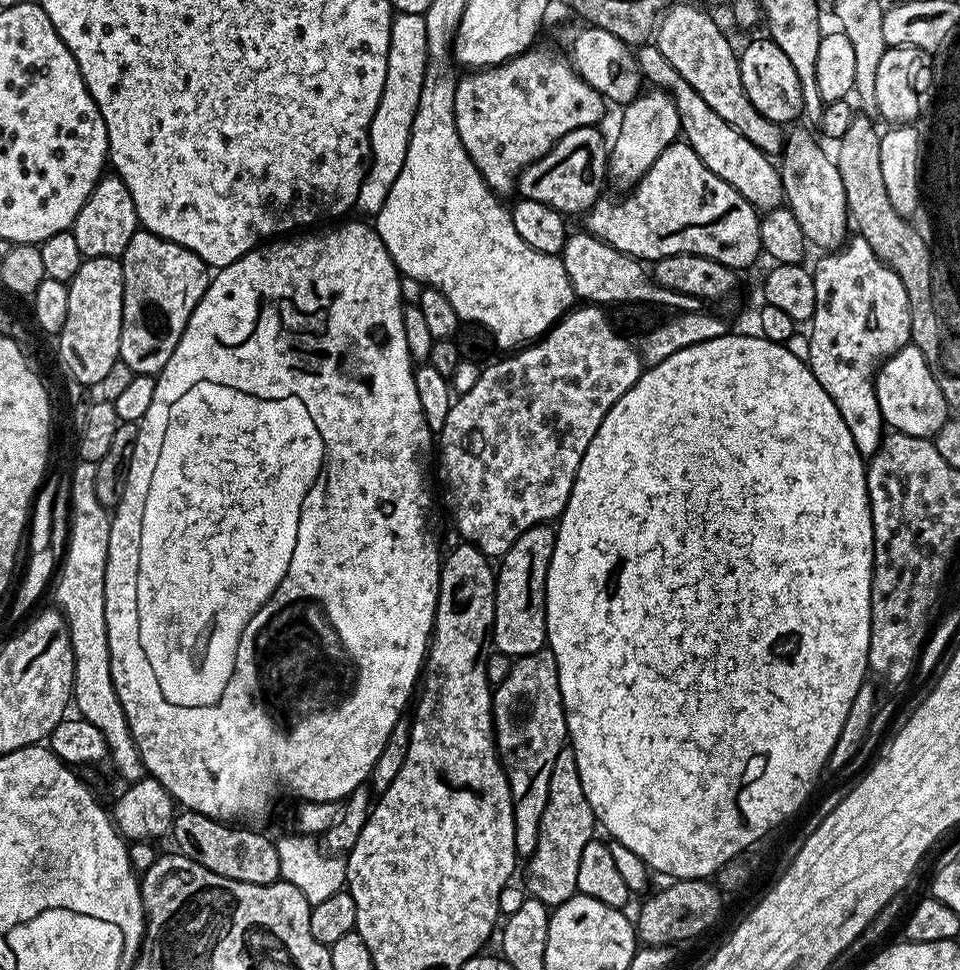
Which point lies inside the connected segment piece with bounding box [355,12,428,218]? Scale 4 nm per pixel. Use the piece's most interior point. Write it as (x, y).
(406, 61)

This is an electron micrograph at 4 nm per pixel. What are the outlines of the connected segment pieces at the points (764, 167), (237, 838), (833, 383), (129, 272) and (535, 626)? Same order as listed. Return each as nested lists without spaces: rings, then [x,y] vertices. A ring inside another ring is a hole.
[[[649,42],[637,47],[634,55],[641,77],[647,83],[648,80],[652,83],[649,85],[669,92],[672,96],[672,101],[678,106],[683,139],[692,147],[694,154],[702,158],[706,170],[714,170],[714,174],[718,174],[722,182],[734,186],[734,190],[738,190],[738,194],[742,194],[742,198],[746,198],[746,202],[750,202],[757,213],[763,214],[781,207],[785,203],[784,187],[780,169],[773,157],[754,146],[754,142],[742,138],[742,134],[738,134],[738,130],[734,130],[730,122],[722,122],[722,118],[718,118],[718,114],[714,114],[714,110],[706,106],[705,100],[698,95],[698,90],[694,90],[694,86],[690,86],[690,82],[686,82],[686,78],[682,78],[682,74],[678,74],[678,70],[674,70],[670,62],[666,62],[666,54],[662,54],[655,43]]]
[[[188,809],[179,811],[173,821],[171,837],[181,855],[205,866],[214,874],[252,885],[270,885],[280,880],[281,866],[276,843],[248,826],[235,826]]]
[[[853,235],[839,248],[821,256],[824,257],[817,262],[812,272],[816,305],[810,321],[812,333],[808,336],[806,363],[814,378],[822,382],[822,390],[830,394],[843,421],[850,427],[854,446],[858,447],[860,456],[868,460],[877,452],[886,430],[881,407],[878,406],[876,371],[889,356],[905,348],[911,341],[910,302],[906,298],[906,286],[902,286],[902,278],[898,278],[898,274],[894,274],[894,270],[883,264],[874,250],[870,250],[870,242],[866,242],[866,238]]]
[[[138,230],[130,238],[122,257],[124,265],[124,301],[122,302],[122,338],[120,360],[138,376],[160,375],[178,346],[190,314],[206,294],[210,269],[186,246],[170,242],[152,232]]]
[[[551,523],[535,524],[533,528],[526,530],[517,538],[514,546],[510,546],[510,550],[499,561],[491,643],[495,651],[501,652],[506,657],[529,656],[545,647],[548,639],[546,634],[546,574],[550,570],[550,558],[554,554],[555,541],[556,529]]]

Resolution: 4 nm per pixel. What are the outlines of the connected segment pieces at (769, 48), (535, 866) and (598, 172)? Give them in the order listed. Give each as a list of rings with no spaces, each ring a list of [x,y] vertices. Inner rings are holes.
[[[770,38],[763,39],[752,40],[744,49],[739,49],[742,86],[746,90],[746,98],[750,98],[758,114],[770,118],[770,122],[788,126],[799,121],[796,119],[801,119],[804,110],[800,79],[798,74],[794,74],[794,65],[790,63],[790,58],[782,54],[780,47]]]
[[[565,746],[554,758],[554,770],[550,770],[550,790],[546,798],[546,810],[542,812],[542,826],[538,830],[538,846],[534,854],[527,857],[528,892],[531,899],[556,908],[570,897],[577,895],[578,862],[586,842],[594,839],[597,831],[596,815],[582,794],[582,778],[578,778],[578,762],[571,746]]]
[[[593,126],[591,128],[579,128],[578,130],[570,130],[570,134],[566,134],[559,140],[555,146],[550,149],[542,158],[538,158],[534,161],[530,166],[526,166],[520,172],[520,179],[518,181],[518,192],[521,197],[525,200],[533,200],[534,202],[546,202],[546,206],[550,206],[554,210],[558,210],[559,212],[563,212],[565,217],[573,218],[572,216],[576,216],[579,214],[586,214],[593,205],[596,204],[597,200],[601,199],[602,193],[600,192],[604,188],[604,180],[606,184],[606,177],[608,176],[608,154],[610,151],[609,145],[606,143],[606,136],[604,140],[604,136],[600,133],[601,129],[599,127]]]

